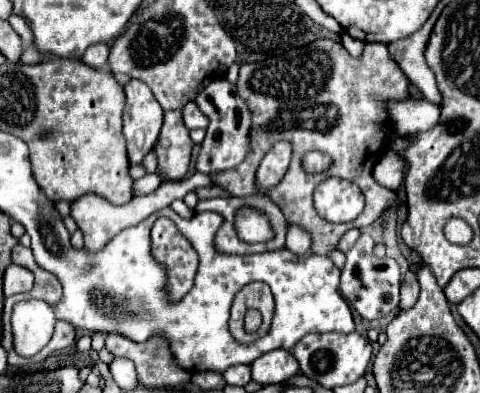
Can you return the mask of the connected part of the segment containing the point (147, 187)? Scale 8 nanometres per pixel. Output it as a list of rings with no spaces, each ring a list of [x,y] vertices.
[[[153,173],[153,175],[145,175],[143,179],[135,181],[133,191],[135,191],[135,195],[139,195],[139,193],[141,193],[141,195],[143,195],[143,193],[153,193],[159,185],[161,185],[159,175],[157,175],[157,173]]]

